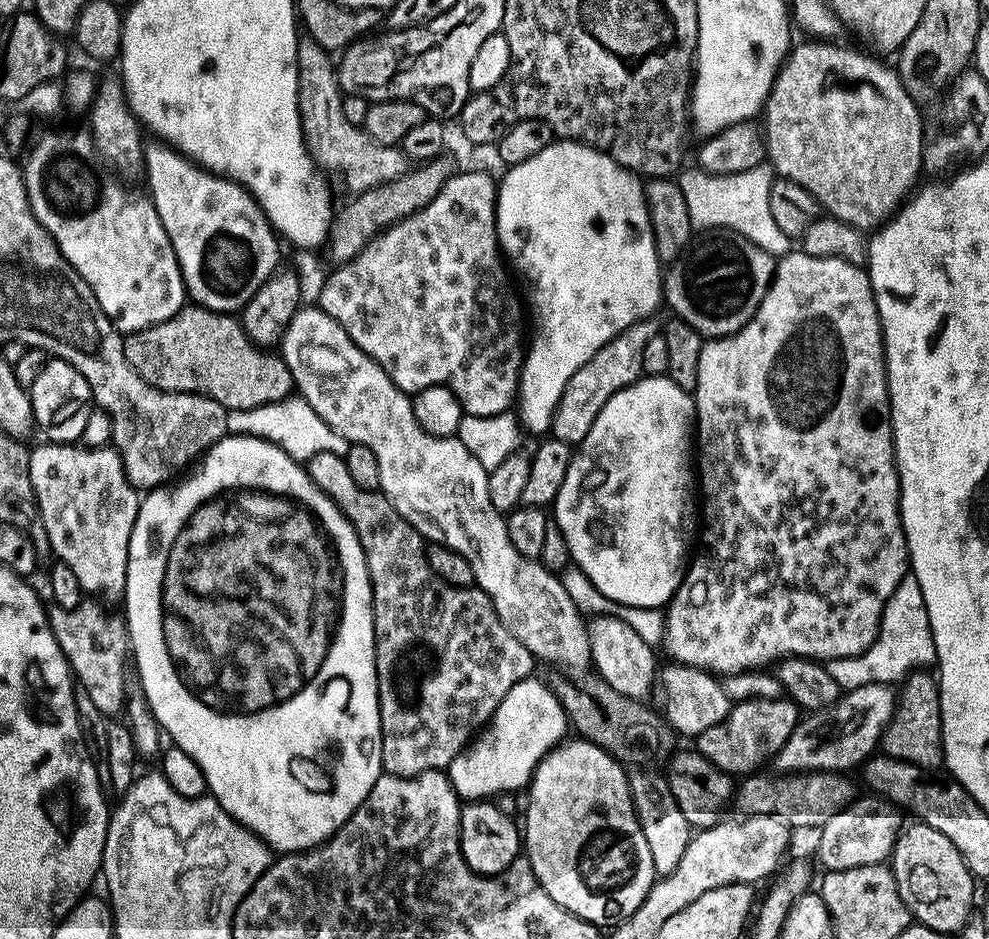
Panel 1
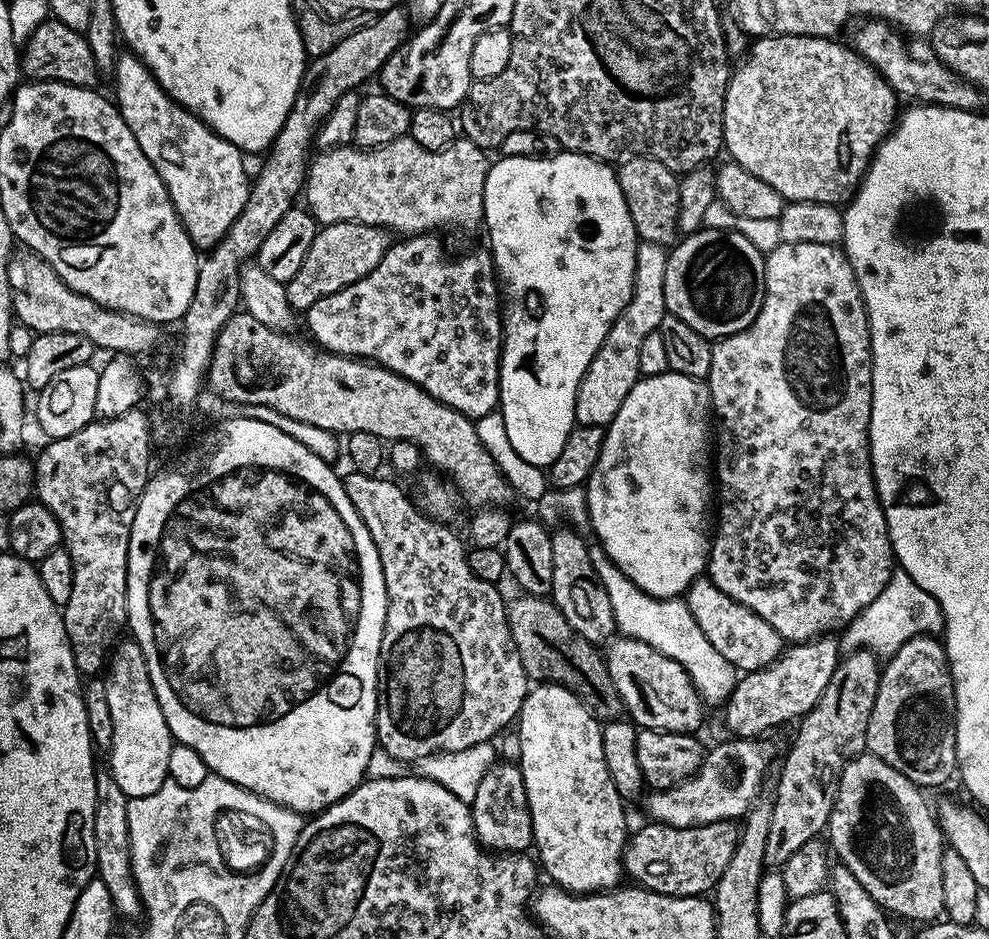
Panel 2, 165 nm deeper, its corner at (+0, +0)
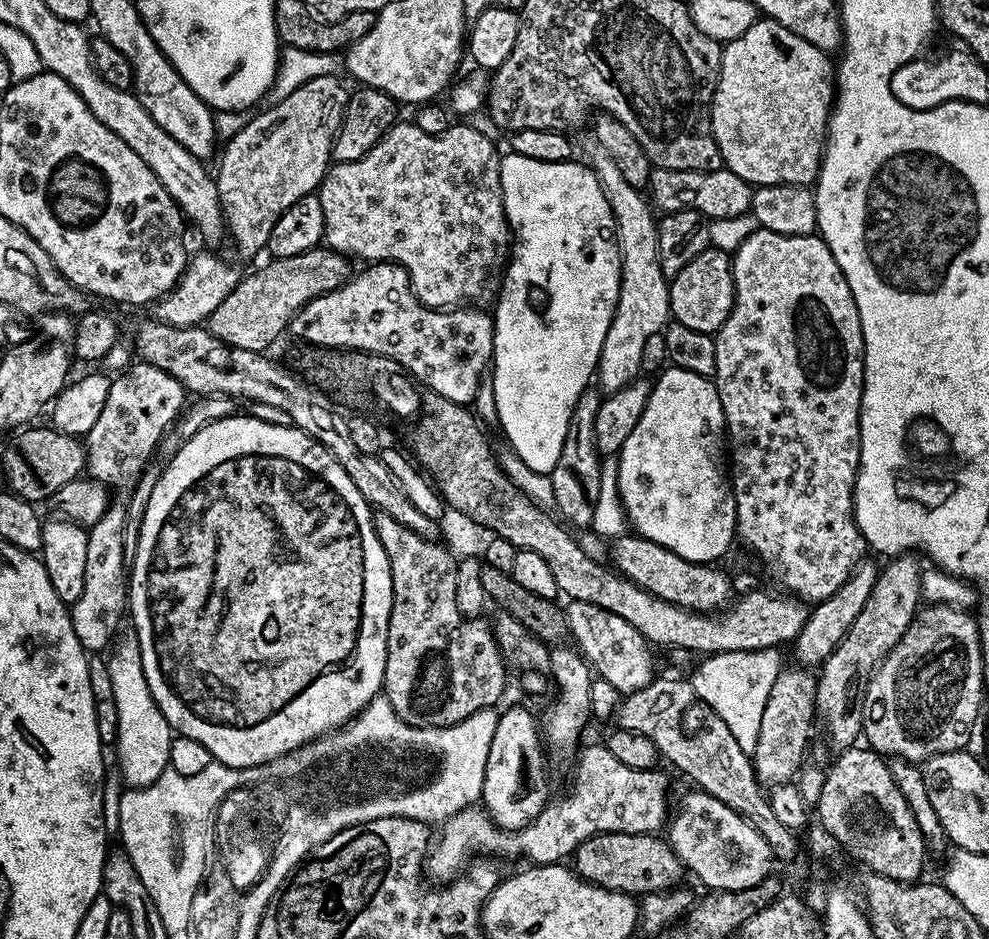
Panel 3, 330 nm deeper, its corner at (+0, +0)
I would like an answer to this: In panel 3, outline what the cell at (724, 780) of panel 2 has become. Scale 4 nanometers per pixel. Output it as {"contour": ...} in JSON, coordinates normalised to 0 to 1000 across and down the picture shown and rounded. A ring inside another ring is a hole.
{"contour":[[[610,791],[589,797],[585,798],[586,806],[585,801],[581,806],[582,819],[578,822],[574,845],[567,852],[555,854],[548,867],[525,886],[506,882],[485,858],[469,860],[448,874],[444,879],[445,891],[436,896],[429,913],[428,928],[432,936],[434,933],[437,939],[456,939],[466,927],[474,923],[478,914],[489,914],[485,912],[530,911],[542,922],[564,920],[573,917],[573,912],[575,915],[588,897],[610,886],[666,887],[677,869],[675,831],[667,820],[629,816]]]}

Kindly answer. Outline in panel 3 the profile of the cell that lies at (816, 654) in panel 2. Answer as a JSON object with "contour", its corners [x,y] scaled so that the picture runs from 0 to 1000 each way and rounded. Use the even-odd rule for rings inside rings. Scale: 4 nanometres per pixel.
{"contour":[[[881,594],[871,596],[869,603],[843,628],[838,639],[830,639],[818,651],[817,661],[805,676],[803,691],[805,690],[804,706],[809,709],[828,709],[847,688],[847,684],[855,675],[855,671],[868,658],[872,645],[876,645],[876,637],[880,637],[880,628],[884,628],[884,620],[890,613],[890,605]]]}

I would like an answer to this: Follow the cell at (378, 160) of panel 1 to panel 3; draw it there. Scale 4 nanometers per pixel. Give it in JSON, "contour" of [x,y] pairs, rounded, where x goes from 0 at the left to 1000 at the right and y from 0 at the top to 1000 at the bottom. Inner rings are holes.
{"contour":[[[401,130],[388,146],[376,157],[370,165],[358,173],[349,175],[337,174],[322,201],[328,229],[327,259],[340,268],[346,268],[353,275],[365,273],[368,279],[391,279],[403,281],[411,288],[417,300],[417,311],[432,328],[452,330],[462,326],[493,326],[503,318],[507,302],[510,301],[510,286],[516,276],[516,244],[510,227],[508,211],[508,194],[506,193],[506,167],[497,149],[489,141],[476,136],[473,130],[458,131],[445,145],[431,143],[431,138],[423,138],[420,130]]]}

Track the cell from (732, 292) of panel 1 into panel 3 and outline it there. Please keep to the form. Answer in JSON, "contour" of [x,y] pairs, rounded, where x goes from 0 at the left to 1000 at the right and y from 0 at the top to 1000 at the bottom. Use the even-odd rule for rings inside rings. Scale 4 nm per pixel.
{"contour":[[[718,262],[713,268],[706,271],[706,275],[694,279],[687,292],[678,295],[675,316],[677,337],[683,344],[698,347],[698,351],[723,356],[734,343],[743,316],[744,306],[737,269]]]}

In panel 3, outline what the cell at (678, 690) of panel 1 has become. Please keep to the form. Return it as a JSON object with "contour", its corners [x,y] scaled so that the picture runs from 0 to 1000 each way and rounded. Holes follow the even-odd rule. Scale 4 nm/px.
{"contour":[[[574,639],[569,649],[574,676],[579,683],[582,681],[580,686],[586,698],[595,704],[600,717],[617,726],[626,739],[649,735],[661,723],[657,687],[633,658],[625,658],[625,654],[617,654],[617,650],[601,645],[601,641]]]}

